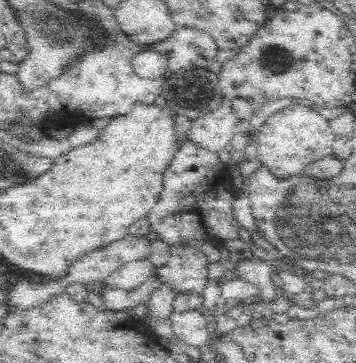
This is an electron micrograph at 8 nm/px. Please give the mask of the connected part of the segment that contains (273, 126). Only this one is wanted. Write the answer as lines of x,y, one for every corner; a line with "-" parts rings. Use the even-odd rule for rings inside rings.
299,102
271,114
257,131
257,155
261,164
275,176
287,178
301,174
308,164
332,156
336,134
329,121
316,111
316,107

